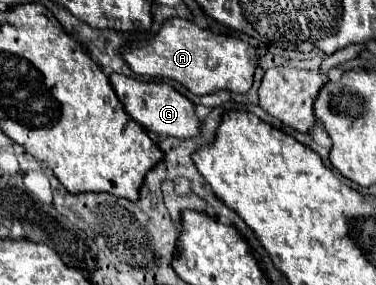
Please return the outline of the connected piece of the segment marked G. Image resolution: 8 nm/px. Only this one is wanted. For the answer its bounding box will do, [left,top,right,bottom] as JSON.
[109,74,201,138]

